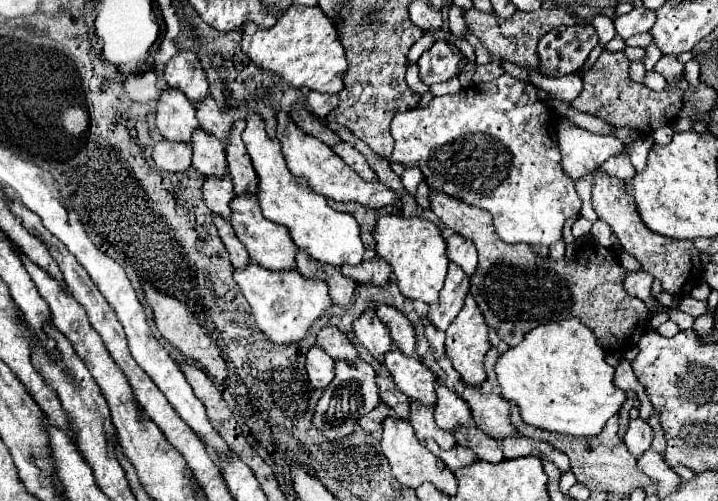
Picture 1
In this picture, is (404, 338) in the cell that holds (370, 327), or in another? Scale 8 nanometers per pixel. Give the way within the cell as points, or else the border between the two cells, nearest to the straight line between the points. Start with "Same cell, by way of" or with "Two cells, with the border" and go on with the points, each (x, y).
Two cells, with the border (375, 307), (379, 321), (382, 322), (384, 326), (386, 326), (387, 331), (389, 331), (391, 339), (393, 340), (394, 346)

